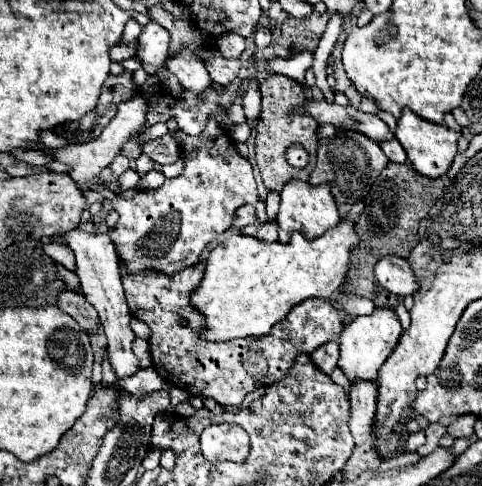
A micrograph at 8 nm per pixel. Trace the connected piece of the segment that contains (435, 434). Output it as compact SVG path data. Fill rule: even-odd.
M437 422L431 423L425 432L426 442L416 450L421 457L432 453L439 446L439 440L446 433L446 427Z

